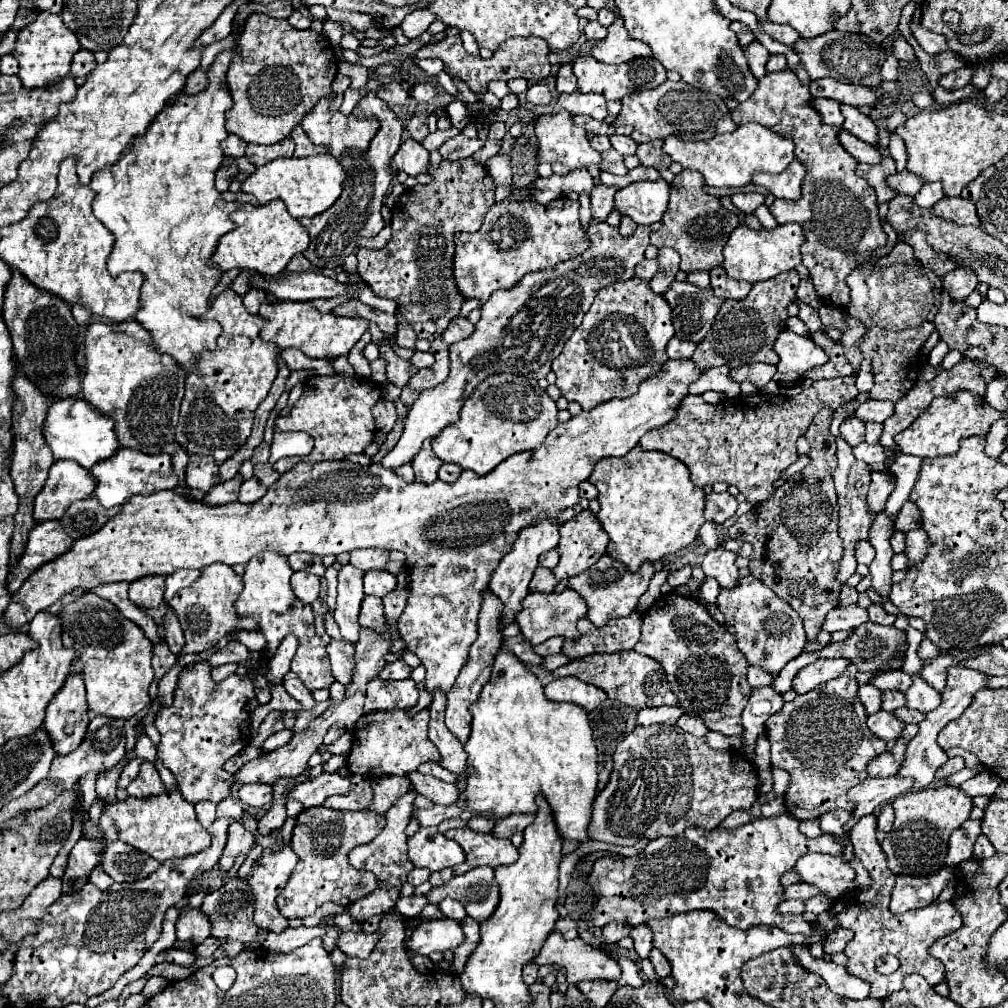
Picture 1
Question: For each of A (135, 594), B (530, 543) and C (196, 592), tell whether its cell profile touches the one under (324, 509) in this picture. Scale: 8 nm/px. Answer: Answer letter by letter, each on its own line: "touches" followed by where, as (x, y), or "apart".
A: touches (146, 575)
B: touches (516, 539)
C: touches (217, 562)

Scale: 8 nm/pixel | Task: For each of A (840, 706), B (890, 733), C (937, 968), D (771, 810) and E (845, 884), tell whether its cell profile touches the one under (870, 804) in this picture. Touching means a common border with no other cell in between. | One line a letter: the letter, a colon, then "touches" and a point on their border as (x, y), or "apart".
A: touches (849, 790)
B: apart
C: touches (861, 818)
D: apart
E: apart

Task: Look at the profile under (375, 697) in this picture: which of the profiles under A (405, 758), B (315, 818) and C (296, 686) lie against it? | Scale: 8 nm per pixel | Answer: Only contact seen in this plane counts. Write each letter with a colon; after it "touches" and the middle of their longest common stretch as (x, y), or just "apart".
A: touches (387, 709)
B: apart
C: apart

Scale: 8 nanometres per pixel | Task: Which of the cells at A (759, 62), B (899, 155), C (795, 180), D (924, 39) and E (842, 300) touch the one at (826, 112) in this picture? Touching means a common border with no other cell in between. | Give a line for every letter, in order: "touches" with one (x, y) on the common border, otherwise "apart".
A: apart
B: apart
C: apart
D: apart
E: touches (820, 116)

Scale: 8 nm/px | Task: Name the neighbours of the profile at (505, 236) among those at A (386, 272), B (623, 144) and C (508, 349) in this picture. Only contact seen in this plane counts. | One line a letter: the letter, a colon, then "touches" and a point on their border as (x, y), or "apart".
A: touches (454, 251)
B: apart
C: touches (542, 269)

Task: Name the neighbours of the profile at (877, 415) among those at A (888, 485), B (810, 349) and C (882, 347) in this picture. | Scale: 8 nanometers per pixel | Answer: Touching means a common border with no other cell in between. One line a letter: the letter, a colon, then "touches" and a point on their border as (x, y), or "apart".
A: apart
B: apart
C: touches (883, 399)

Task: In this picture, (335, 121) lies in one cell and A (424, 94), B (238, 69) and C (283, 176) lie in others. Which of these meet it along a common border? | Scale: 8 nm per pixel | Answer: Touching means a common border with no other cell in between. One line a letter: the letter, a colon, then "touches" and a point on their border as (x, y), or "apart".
A: apart
B: touches (314, 107)
C: touches (332, 155)

